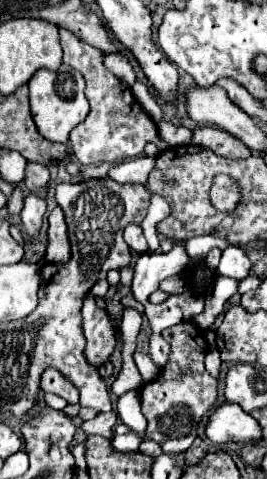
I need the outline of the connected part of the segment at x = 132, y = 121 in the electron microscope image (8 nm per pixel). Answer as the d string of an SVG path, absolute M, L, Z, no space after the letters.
M59 30L61 34L61 46L63 46L63 62L73 66L83 74L87 80L87 100L91 104L89 116L73 128L71 132L71 148L73 154L83 162L83 164L99 164L99 162L109 162L117 164L123 158L137 156L143 152L143 146L147 142L155 142L159 150L165 150L167 144L159 140L159 132L155 122L147 116L147 112L137 104L131 88L123 84L119 78L115 78L101 62L101 50L81 42L77 36L73 36L67 30Z

